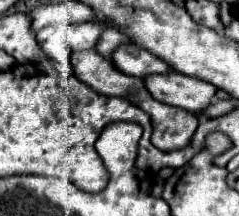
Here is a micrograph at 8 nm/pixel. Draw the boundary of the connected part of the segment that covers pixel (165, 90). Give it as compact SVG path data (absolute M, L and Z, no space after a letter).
M180 72L148 74L144 84L158 102L184 108L194 114L204 110L216 94L216 86L194 76L184 76Z

